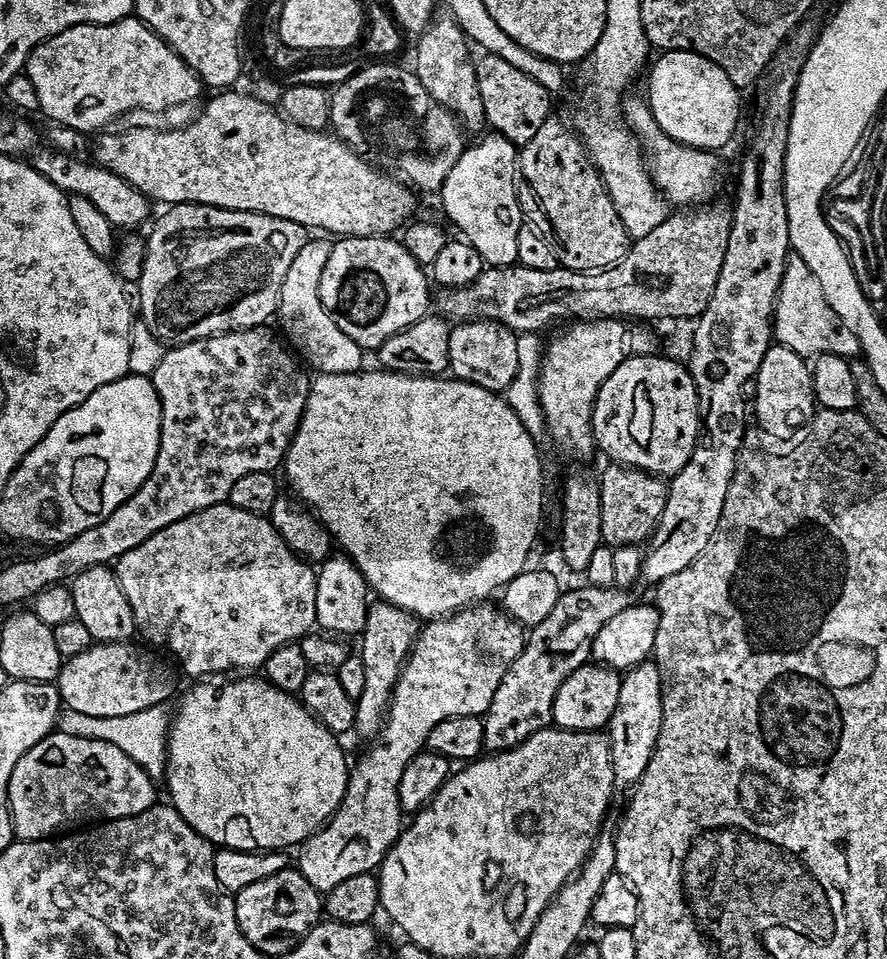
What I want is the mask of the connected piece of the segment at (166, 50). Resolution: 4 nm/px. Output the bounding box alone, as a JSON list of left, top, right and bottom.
[26,14,202,134]

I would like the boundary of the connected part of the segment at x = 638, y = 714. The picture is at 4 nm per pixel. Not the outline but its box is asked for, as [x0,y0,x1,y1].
[610,662,664,785]

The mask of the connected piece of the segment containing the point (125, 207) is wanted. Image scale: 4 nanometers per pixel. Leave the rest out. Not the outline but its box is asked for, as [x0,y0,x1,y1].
[30,146,150,229]

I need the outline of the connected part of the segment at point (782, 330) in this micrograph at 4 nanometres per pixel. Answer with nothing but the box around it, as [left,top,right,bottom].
[772,254,862,358]

